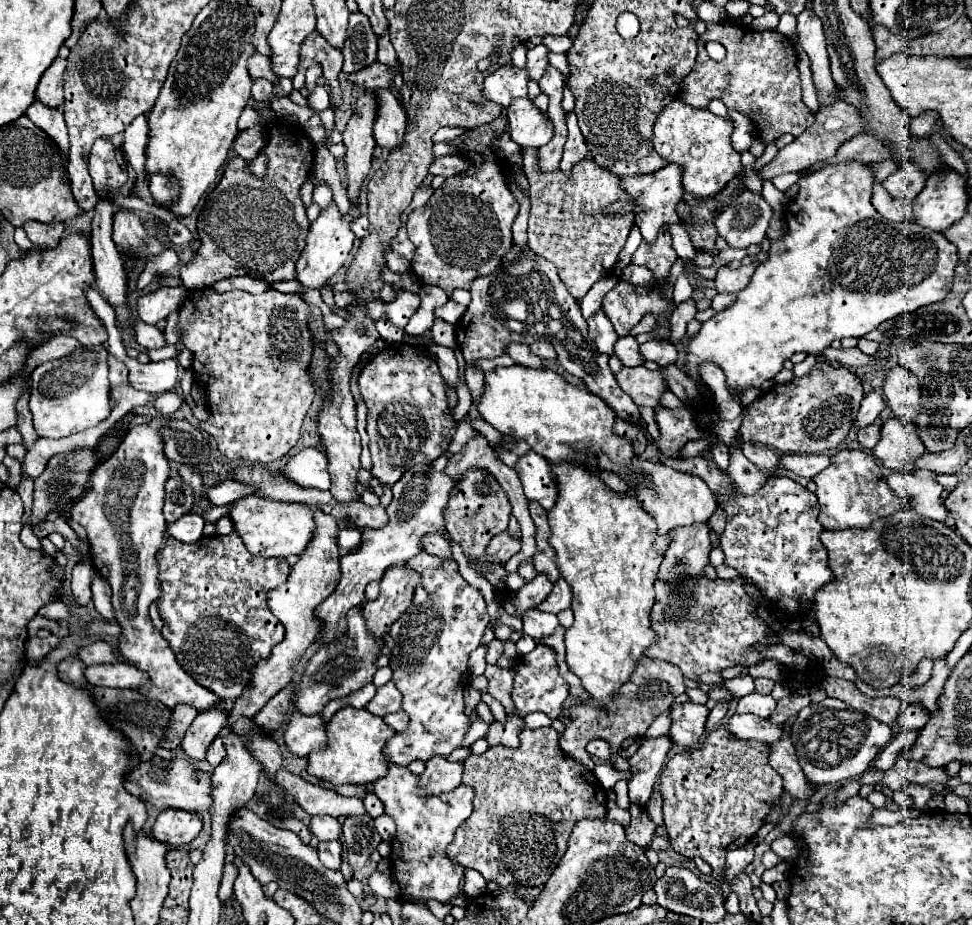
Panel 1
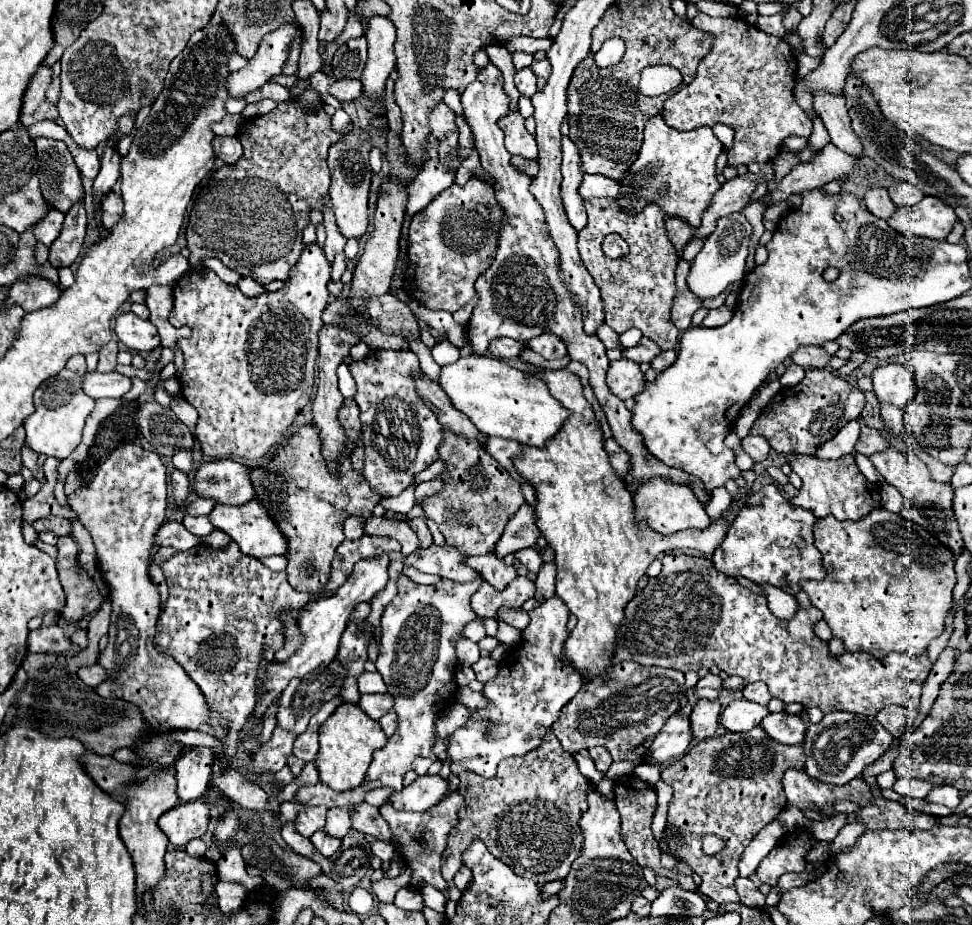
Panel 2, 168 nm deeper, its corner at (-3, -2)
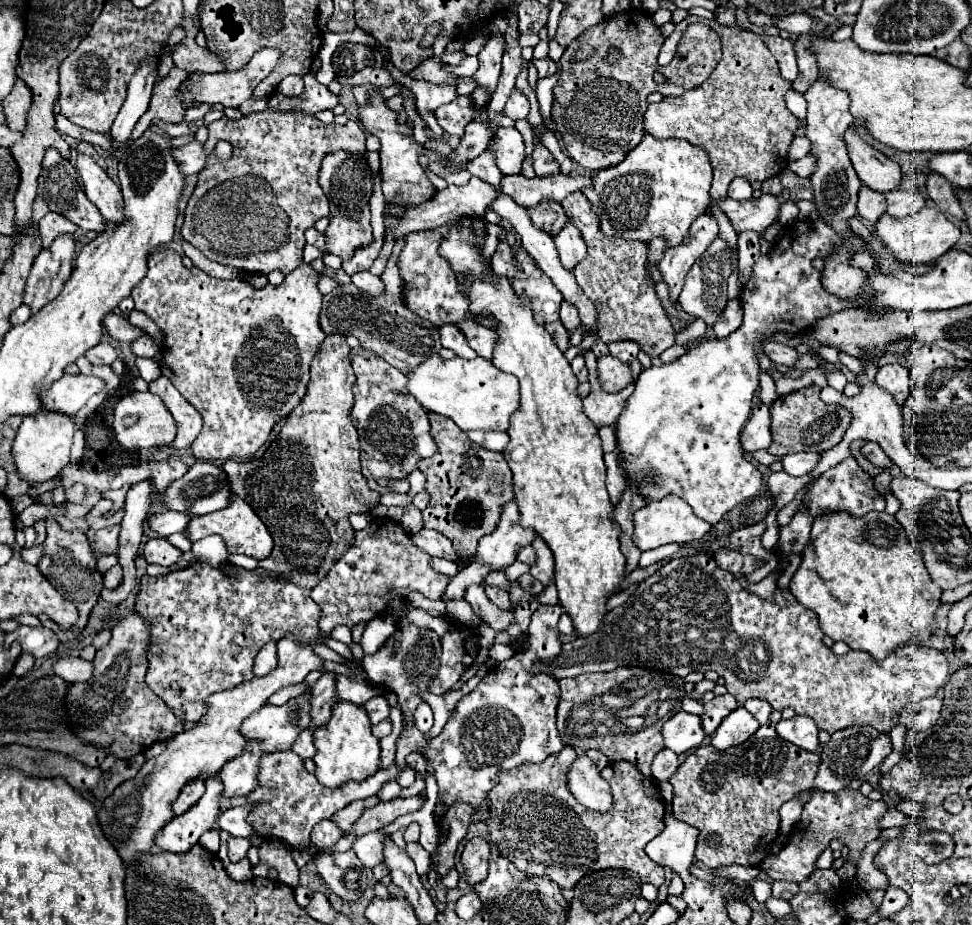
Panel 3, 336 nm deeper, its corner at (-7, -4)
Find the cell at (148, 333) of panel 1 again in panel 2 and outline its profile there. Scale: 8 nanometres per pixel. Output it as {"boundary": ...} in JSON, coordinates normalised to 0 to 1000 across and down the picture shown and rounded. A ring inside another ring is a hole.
{"boundary":[[[126,338],[119,343],[117,360],[132,377],[142,382],[154,382],[165,375],[165,364],[154,347],[140,343],[138,338]]]}

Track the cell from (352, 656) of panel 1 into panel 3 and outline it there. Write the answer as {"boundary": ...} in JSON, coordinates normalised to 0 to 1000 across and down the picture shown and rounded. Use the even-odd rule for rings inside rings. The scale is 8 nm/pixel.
{"boundary":[[[323,725],[323,728],[317,728],[315,732],[315,741],[317,745],[307,751],[307,754],[300,754],[296,760],[292,760],[290,764],[284,764],[284,762],[272,762],[265,771],[259,771],[251,782],[249,782],[249,792],[253,792],[255,799],[263,799],[263,801],[270,801],[270,810],[274,810],[276,814],[280,812],[296,812],[300,808],[300,803],[307,799],[307,792],[311,788],[315,788],[319,784],[319,769],[321,769],[321,762],[319,762],[319,747],[323,743],[323,738],[331,732],[331,725]]]}

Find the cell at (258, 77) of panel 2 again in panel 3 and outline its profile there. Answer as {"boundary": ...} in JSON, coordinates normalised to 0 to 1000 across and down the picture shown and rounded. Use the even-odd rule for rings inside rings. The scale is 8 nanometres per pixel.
{"boundary":[[[267,53],[259,62],[259,66],[245,77],[233,77],[233,79],[220,79],[220,81],[200,79],[200,83],[195,83],[193,88],[189,88],[185,92],[185,107],[187,107],[189,116],[198,116],[198,114],[206,114],[206,111],[228,111],[233,116],[247,116],[249,109],[259,105],[259,98],[263,96],[263,92],[280,79],[280,75],[288,66],[288,62],[290,62],[288,53]]]}

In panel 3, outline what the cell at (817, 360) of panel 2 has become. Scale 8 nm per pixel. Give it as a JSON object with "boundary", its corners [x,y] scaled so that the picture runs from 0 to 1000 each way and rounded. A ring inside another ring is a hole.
{"boundary":[[[792,371],[790,375],[788,375],[788,382],[790,382],[790,386],[796,390],[796,392],[800,392],[800,395],[809,395],[809,397],[817,397],[819,392],[821,392],[821,379],[819,379],[819,375],[811,375],[811,373],[805,373],[805,371]]]}

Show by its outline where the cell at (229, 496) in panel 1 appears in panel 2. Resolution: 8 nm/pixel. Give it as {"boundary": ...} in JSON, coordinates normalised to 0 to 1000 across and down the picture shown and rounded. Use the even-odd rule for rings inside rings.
{"boundary":[[[202,539],[202,542],[198,542],[198,544],[193,544],[191,546],[191,557],[198,557],[198,559],[206,559],[206,557],[214,557],[216,552],[218,552],[218,548],[220,548],[222,544],[218,542],[218,539]]]}

